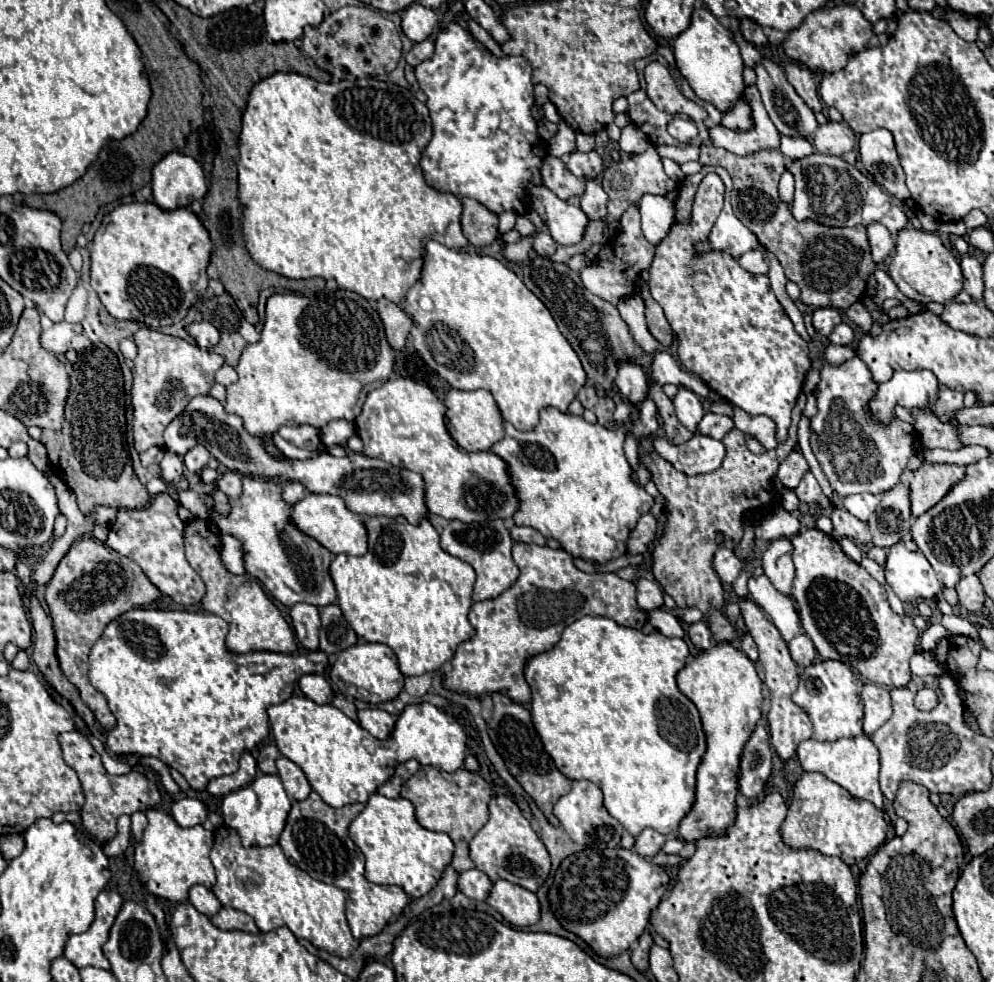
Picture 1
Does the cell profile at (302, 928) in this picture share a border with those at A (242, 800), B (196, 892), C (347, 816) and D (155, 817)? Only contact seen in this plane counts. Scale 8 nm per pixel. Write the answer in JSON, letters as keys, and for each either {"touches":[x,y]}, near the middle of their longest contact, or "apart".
{"A":{"touches":[242,843]},"B":{"touches":[216,897]},"C":{"touches":[322,882]},"D":{"touches":[212,862]}}

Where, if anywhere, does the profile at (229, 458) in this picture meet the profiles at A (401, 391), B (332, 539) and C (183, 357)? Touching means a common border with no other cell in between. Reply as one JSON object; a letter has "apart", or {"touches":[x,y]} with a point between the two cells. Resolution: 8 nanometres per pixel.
{"A":{"touches":[403,468]},"B":{"touches":[341,499]},"C":{"touches":[177,416]}}

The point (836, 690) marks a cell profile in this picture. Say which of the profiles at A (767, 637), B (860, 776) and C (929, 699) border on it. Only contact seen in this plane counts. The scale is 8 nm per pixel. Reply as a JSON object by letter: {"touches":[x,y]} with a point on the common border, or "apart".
{"A":{"touches":[800,706]},"B":{"touches":[837,738]},"C":"apart"}

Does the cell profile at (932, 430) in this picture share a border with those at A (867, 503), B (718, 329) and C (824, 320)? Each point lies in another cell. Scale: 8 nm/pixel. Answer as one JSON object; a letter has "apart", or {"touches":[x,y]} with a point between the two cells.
{"A":"apart","B":"apart","C":"apart"}

